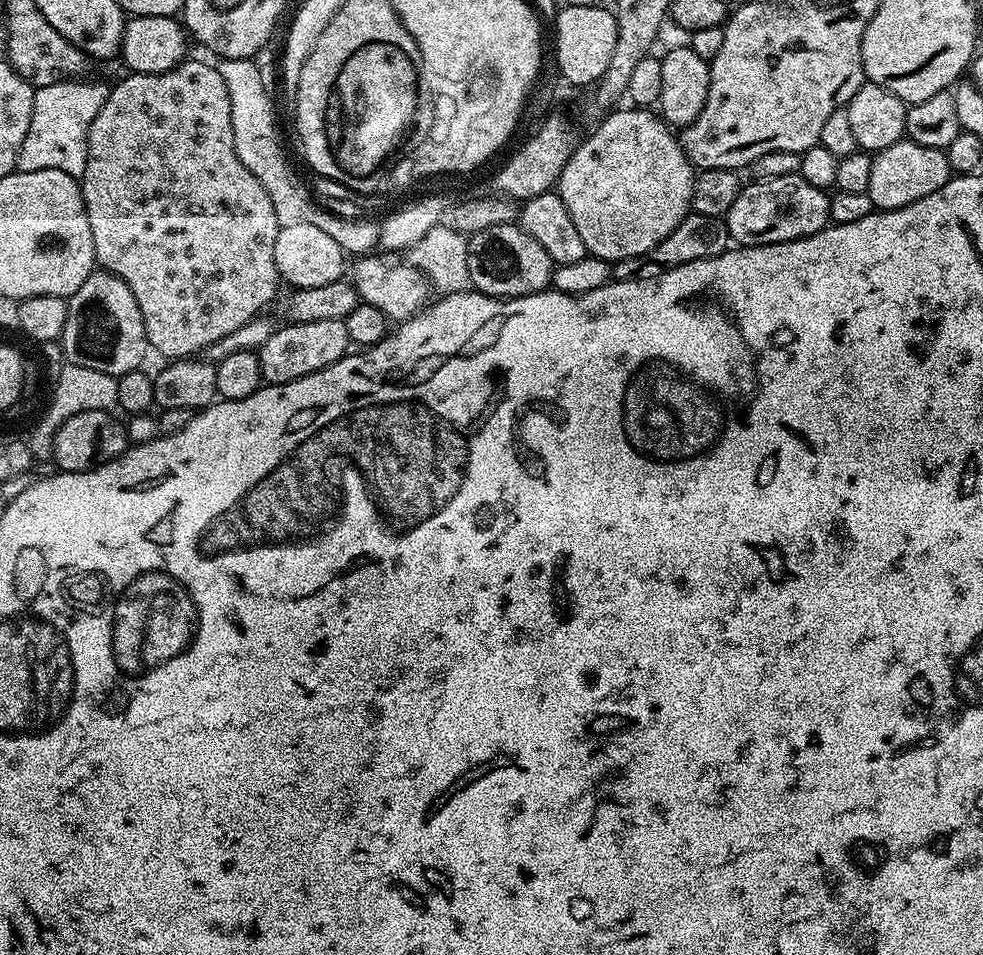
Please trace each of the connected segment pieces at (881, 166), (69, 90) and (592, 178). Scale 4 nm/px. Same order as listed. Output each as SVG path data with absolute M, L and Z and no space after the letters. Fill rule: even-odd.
M905 138L873 155L867 194L873 209L889 212L895 208L910 206L910 202L918 202L926 198L926 194L942 190L942 186L946 186L953 175L945 149L918 146L918 142Z
M76 78L36 88L30 130L16 159L19 171L62 170L77 178L83 177L88 157L90 122L94 122L98 110L102 110L110 88L107 83L83 84L82 81Z
M627 107L609 111L601 119L605 120L585 140L583 137L577 143L558 181L562 202L566 202L570 218L574 218L574 226L588 255L611 262L646 254L646 250L658 246L658 242L662 242L662 238L666 238L666 234L670 234L670 230L692 211L696 181L694 166L684 153L679 135L655 111Z

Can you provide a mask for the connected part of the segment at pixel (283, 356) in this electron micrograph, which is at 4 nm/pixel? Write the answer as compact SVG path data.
M343 320L297 324L288 322L285 325L285 328L277 327L273 330L270 338L266 338L266 342L262 342L262 346L258 349L264 384L294 382L349 355L350 345Z

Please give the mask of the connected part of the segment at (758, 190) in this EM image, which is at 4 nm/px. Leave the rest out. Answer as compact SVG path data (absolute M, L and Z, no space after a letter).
M799 174L745 183L726 217L728 235L737 245L753 248L821 232L830 223L829 199L825 189L810 186Z

